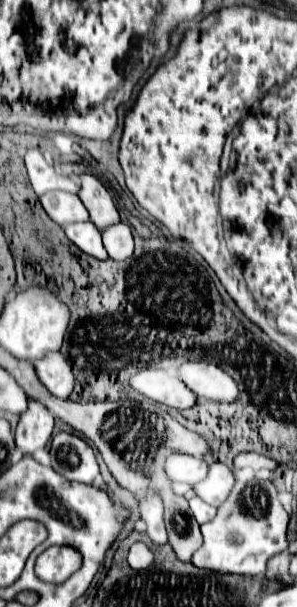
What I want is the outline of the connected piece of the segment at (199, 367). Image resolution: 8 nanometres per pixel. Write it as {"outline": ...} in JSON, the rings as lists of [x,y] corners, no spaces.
{"outline":[[[190,360],[182,364],[179,373],[180,380],[193,391],[196,404],[202,404],[202,400],[226,404],[232,402],[238,394],[236,382],[212,362]]]}

